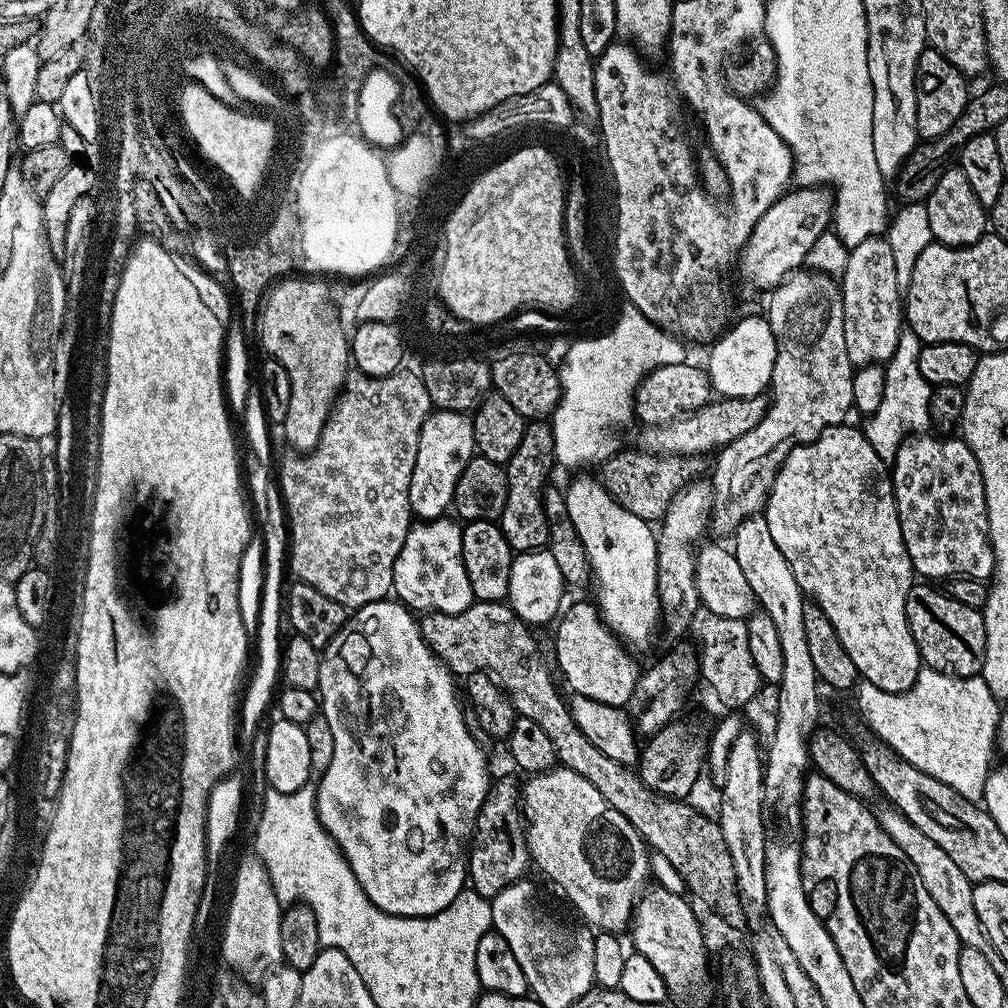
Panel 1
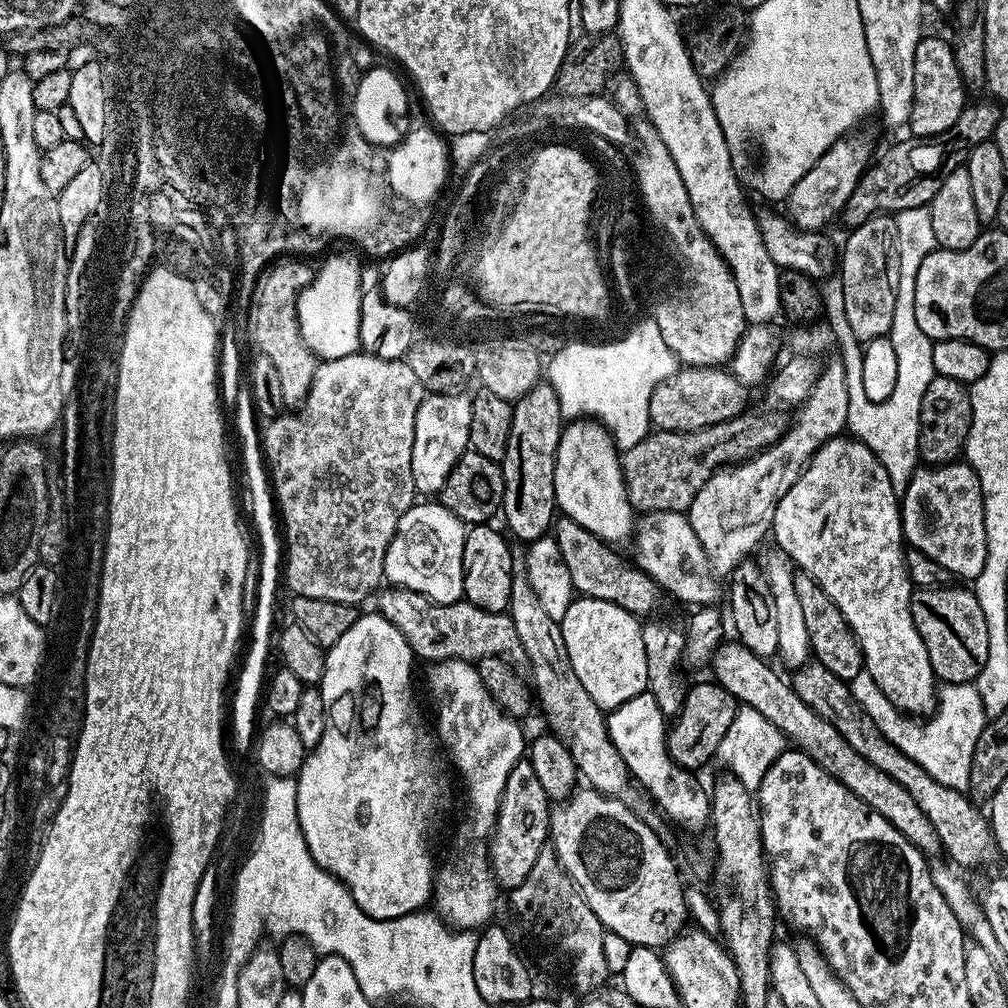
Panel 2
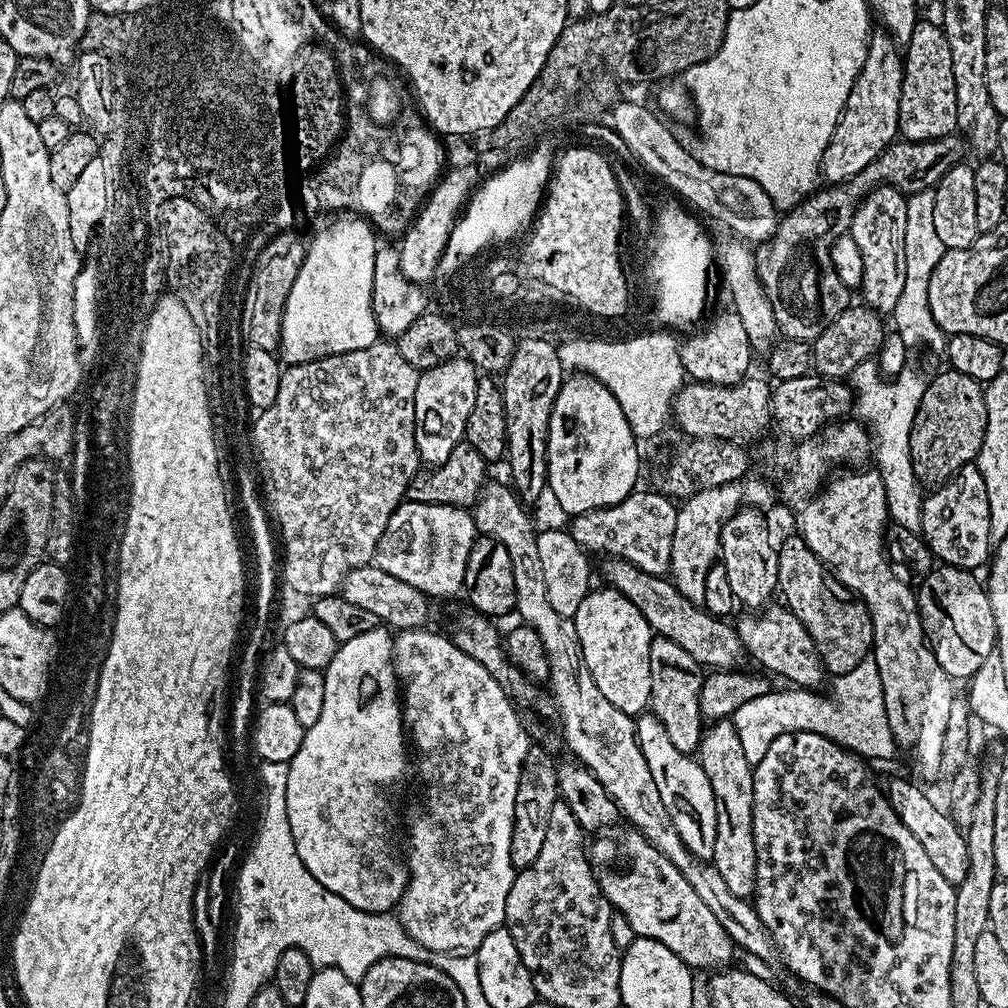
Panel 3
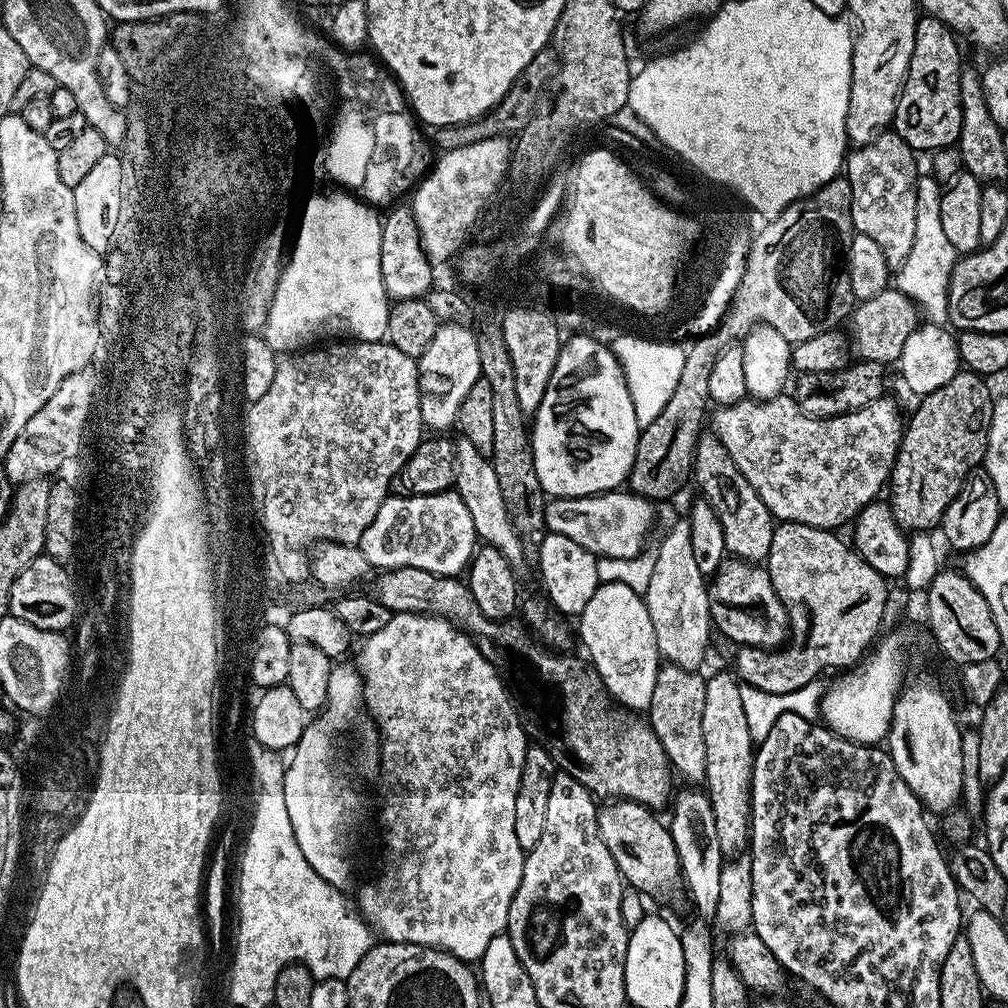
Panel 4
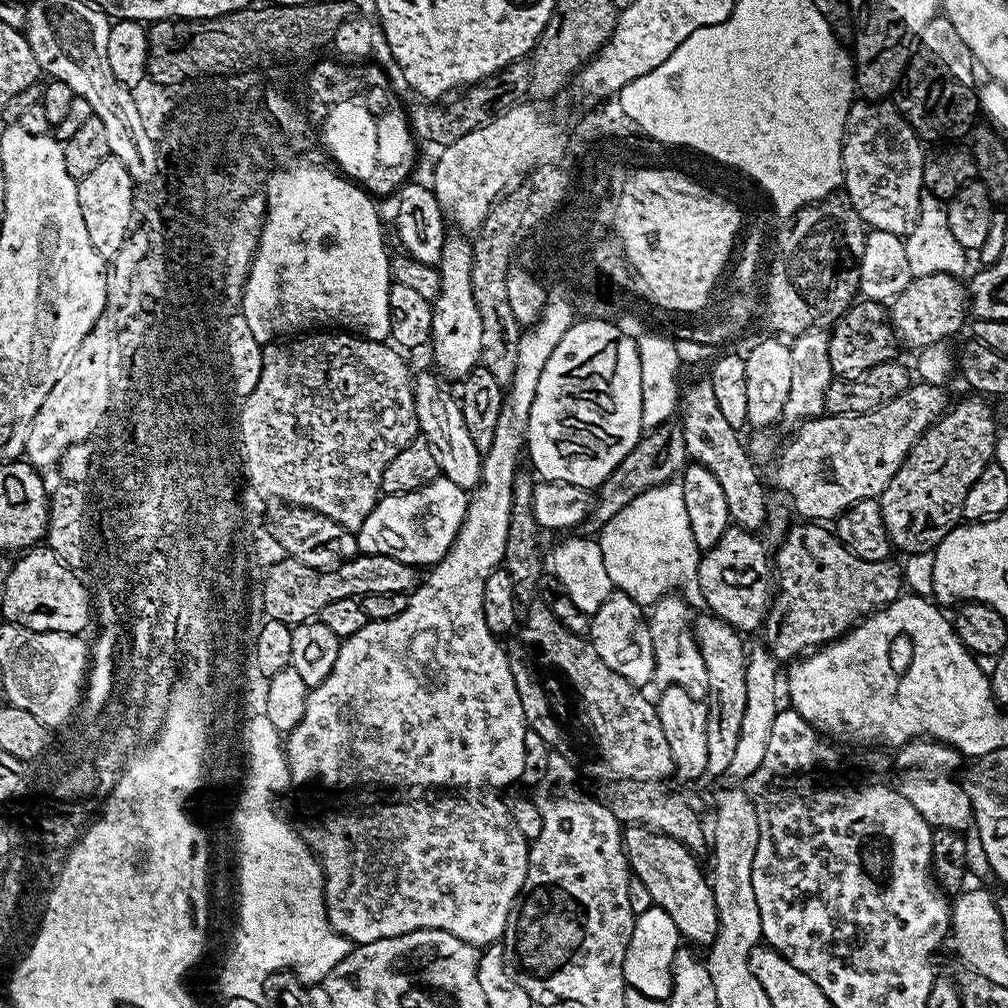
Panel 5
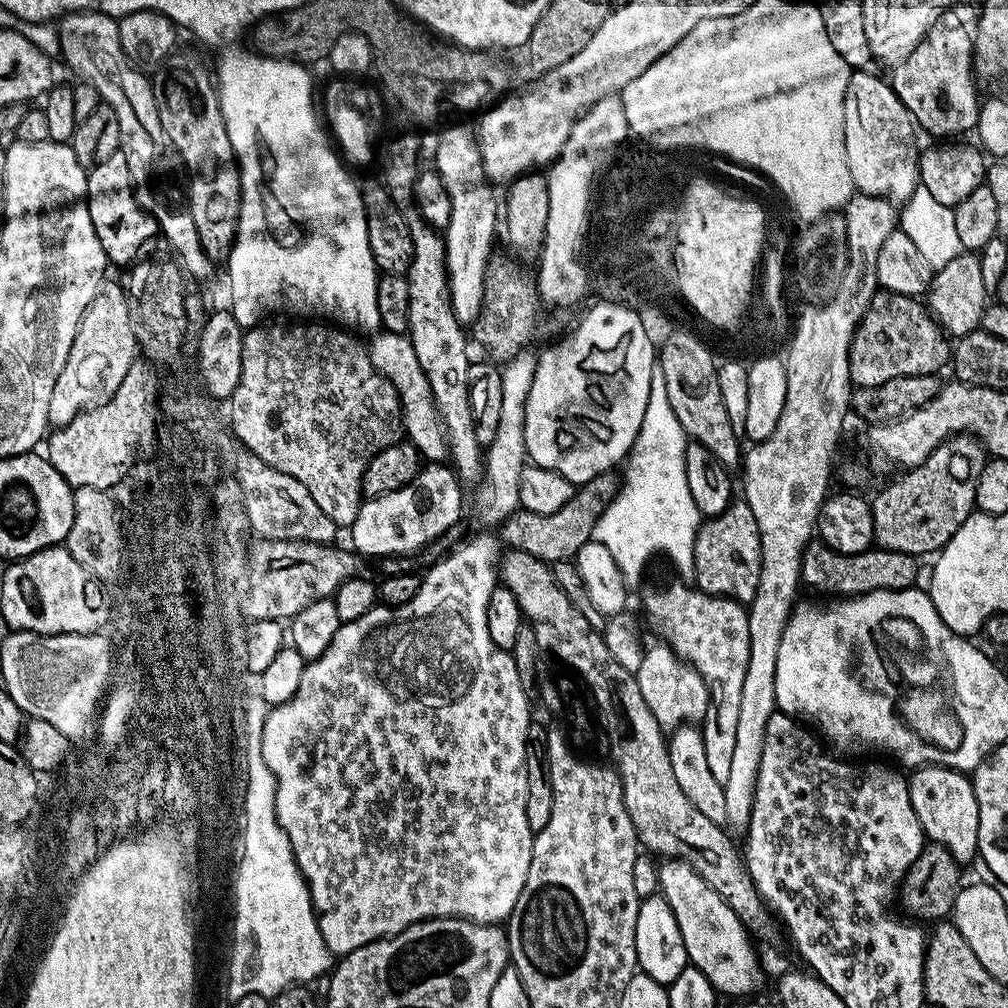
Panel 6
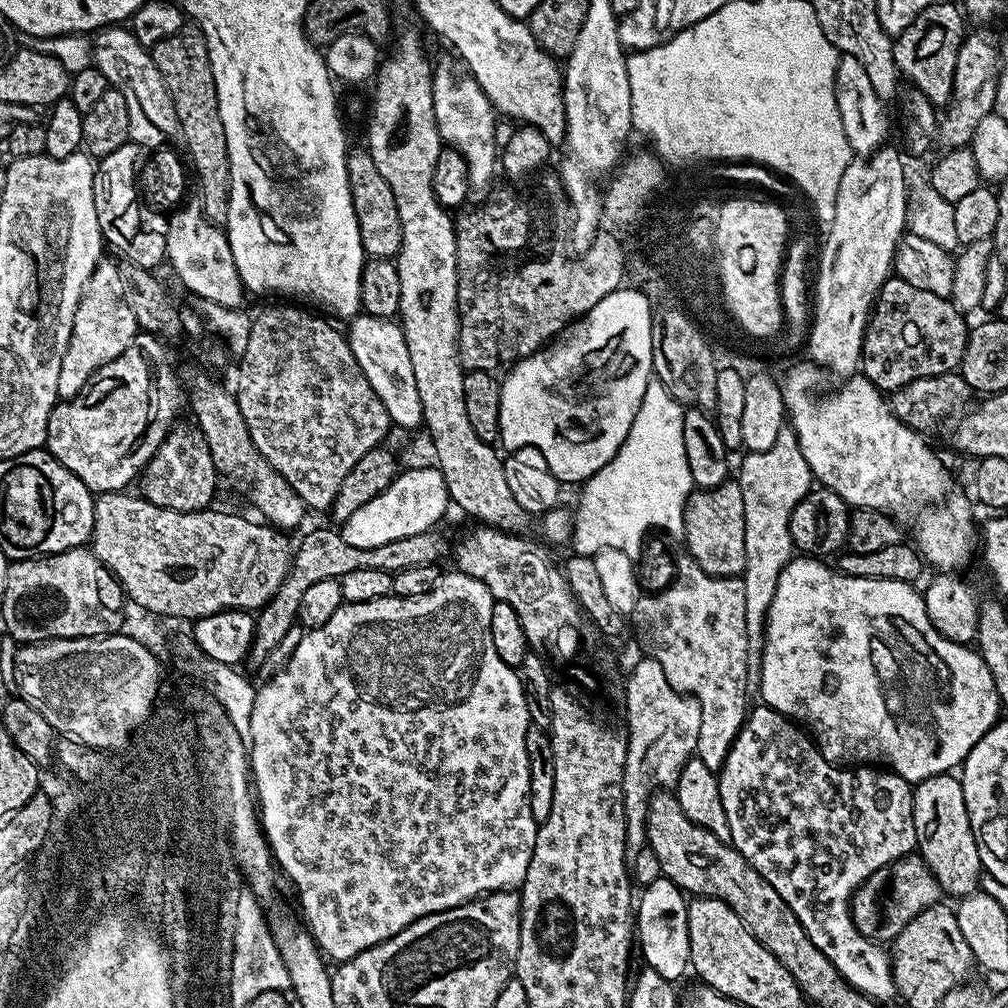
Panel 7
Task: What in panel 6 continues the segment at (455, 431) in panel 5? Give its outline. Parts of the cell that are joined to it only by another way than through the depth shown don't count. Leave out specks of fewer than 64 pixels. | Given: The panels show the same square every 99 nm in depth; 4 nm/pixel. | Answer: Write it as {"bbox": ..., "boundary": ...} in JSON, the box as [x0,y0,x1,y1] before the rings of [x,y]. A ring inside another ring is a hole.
{"bbox":[367,331,449,462],"boundary":[[[379,331],[371,337],[372,344],[367,345],[374,366],[394,386],[400,399],[400,418],[402,432],[410,443],[420,451],[421,457],[428,462],[444,462],[449,459],[448,433],[444,430],[444,421],[440,419],[440,409],[432,393],[426,370],[414,354],[414,346],[407,335],[398,332]]]}

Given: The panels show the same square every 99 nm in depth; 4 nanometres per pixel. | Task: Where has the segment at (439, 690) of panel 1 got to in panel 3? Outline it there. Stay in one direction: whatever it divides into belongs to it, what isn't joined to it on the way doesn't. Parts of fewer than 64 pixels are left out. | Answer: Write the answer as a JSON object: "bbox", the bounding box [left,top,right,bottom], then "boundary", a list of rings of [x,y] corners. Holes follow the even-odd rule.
{"bbox":[286,626,410,914],"boundary":[[[378,626],[374,630],[366,630],[366,634],[358,634],[358,638],[350,638],[350,642],[340,644],[336,649],[334,658],[327,668],[323,669],[325,678],[325,698],[323,699],[322,714],[318,722],[304,730],[302,744],[288,763],[288,777],[286,778],[286,813],[290,822],[290,831],[294,838],[294,850],[298,858],[302,858],[302,866],[322,882],[322,886],[346,902],[363,912],[378,912],[388,914],[403,901],[406,889],[410,884],[410,873],[406,867],[405,857],[400,857],[396,849],[396,791],[400,783],[408,776],[410,768],[410,748],[406,743],[406,729],[402,715],[402,692],[396,679],[396,667],[392,665],[393,637],[389,629]]]}

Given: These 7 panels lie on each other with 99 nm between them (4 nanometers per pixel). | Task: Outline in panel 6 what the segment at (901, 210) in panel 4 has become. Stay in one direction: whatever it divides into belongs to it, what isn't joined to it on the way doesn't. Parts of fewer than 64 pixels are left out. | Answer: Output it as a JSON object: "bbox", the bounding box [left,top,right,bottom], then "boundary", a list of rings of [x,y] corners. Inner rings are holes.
{"bbox":[846,70,920,206],"boundary":[[[856,70],[846,82],[846,166],[850,166],[852,187],[857,193],[880,196],[902,206],[920,182],[916,148],[918,132],[906,106],[902,106],[898,94],[894,94],[891,83],[874,73],[872,70]]]}

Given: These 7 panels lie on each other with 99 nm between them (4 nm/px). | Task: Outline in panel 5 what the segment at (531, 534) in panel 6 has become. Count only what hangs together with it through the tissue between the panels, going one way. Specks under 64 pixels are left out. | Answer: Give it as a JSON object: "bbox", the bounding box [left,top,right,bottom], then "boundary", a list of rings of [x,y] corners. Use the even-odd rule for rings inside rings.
{"bbox":[587,419,688,530],"boundary":[[[675,419],[645,431],[634,450],[630,450],[630,454],[626,454],[626,458],[622,458],[622,462],[618,462],[618,466],[614,466],[612,473],[601,482],[594,496],[592,511],[588,513],[587,527],[593,530],[603,528],[606,522],[610,522],[610,518],[630,506],[630,502],[634,502],[634,498],[643,492],[650,492],[653,488],[675,481],[688,461],[685,432]]]}

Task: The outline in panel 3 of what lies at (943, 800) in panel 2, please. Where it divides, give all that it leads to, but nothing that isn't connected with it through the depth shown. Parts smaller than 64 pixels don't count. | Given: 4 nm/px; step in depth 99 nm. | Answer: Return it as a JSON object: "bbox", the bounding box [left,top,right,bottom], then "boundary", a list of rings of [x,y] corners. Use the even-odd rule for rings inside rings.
{"bbox":[734,606,826,689],"boundary":[[[787,606],[772,607],[765,607],[759,614],[744,614],[748,616],[742,617],[738,622],[735,621],[734,627],[736,633],[740,635],[740,641],[744,644],[745,653],[749,657],[753,656],[765,668],[761,668],[765,673],[773,677],[781,676],[782,679],[789,680],[787,683],[797,689],[819,689],[819,684],[823,682],[824,676],[826,677],[826,669],[814,646],[814,638],[810,638],[808,631],[800,626],[800,619]]]}

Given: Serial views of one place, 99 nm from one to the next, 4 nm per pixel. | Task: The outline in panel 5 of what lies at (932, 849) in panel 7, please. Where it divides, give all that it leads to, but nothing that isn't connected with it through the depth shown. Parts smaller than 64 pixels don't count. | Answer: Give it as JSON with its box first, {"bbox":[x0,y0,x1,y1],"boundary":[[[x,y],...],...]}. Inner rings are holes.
{"bbox":[895,738,973,832],"boundary":[[[921,738],[909,740],[895,753],[896,772],[900,775],[900,792],[922,814],[922,818],[933,829],[949,828],[955,832],[964,832],[973,823],[972,793],[959,784],[960,763],[962,757],[949,744],[938,740]]]}

